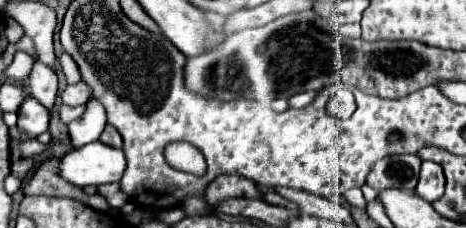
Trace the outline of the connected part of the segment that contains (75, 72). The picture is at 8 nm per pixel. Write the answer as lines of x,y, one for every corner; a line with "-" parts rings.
62,54
62,56
60,56
60,64
62,64
62,70
64,70
64,74
66,74
68,84
76,84
76,82
82,80
82,78
80,78
80,70
78,70
78,66
76,66
76,62
72,60
70,54

